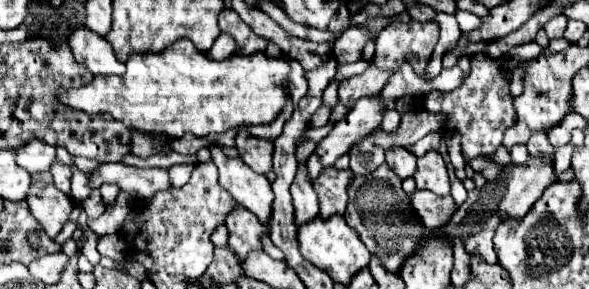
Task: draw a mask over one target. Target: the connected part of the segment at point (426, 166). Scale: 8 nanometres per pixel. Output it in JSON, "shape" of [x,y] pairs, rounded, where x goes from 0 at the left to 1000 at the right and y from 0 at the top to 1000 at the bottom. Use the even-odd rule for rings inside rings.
{"shape":[[[730,516],[723,536],[710,550],[710,585],[703,599],[703,619],[710,654],[727,654],[740,675],[764,675],[761,578],[754,564],[754,543],[740,516]]]}

